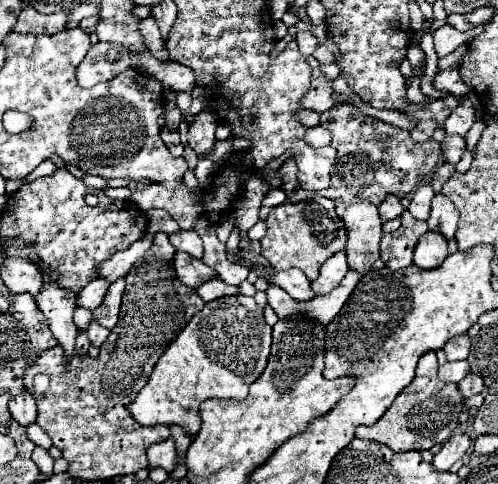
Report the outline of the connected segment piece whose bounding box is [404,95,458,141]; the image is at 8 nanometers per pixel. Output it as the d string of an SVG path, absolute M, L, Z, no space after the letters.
M448 95L444 99L436 99L436 101L428 101L428 103L412 103L404 113L412 115L418 119L418 125L412 133L414 141L428 141L432 139L434 131L444 127L446 117L458 107L458 99L454 95Z

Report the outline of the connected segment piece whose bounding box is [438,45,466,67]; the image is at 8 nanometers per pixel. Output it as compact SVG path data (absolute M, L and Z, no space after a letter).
M466 45L458 47L458 49L456 49L454 53L450 53L448 57L438 59L438 67L458 67L460 61L462 61L462 57L464 57L464 51L466 51Z

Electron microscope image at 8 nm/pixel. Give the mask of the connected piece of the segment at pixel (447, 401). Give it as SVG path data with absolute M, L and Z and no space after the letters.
M430 351L418 361L414 381L394 399L394 405L378 423L370 427L358 427L356 437L388 445L392 451L422 451L434 445L442 445L458 425L458 413L462 411L464 397L458 391L458 385L444 383L438 379L438 361L436 353Z

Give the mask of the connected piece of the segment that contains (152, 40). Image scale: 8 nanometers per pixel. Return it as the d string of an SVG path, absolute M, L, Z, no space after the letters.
M148 17L148 19L142 19L140 21L140 33L148 45L148 49L152 51L152 55L160 61L172 61L170 55L168 55L168 49L166 49L166 41L162 39L160 35L160 29L158 29L158 23Z

